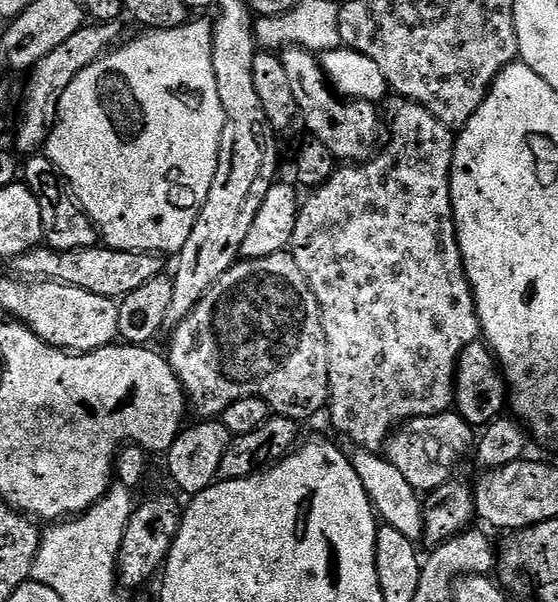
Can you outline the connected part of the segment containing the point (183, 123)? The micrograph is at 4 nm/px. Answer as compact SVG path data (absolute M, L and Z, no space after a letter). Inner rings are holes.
M208 20L195 21L192 22L193 29L154 29L146 32L146 37L137 37L126 45L118 44L110 48L96 61L92 61L86 69L79 71L79 75L71 79L71 87L63 91L63 99L59 99L57 122L53 124L53 129L49 133L47 156L57 172L65 178L82 211L95 223L100 240L108 248L158 255L180 253L183 243L187 243L187 238L195 227L195 219L199 219L199 211L207 199L207 191L211 191L225 126L225 112L223 103L219 103L219 86L215 83L215 67L211 60L211 25Z

